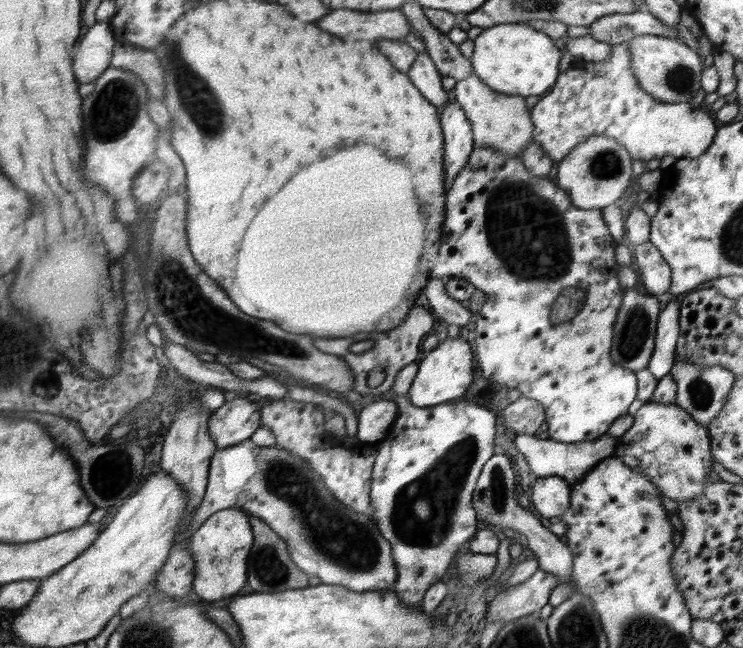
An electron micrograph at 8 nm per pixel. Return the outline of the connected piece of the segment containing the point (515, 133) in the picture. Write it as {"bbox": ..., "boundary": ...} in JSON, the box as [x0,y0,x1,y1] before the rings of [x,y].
{"bbox":[451,72,534,158],"boundary":[[[474,72],[457,81],[451,95],[456,98],[471,122],[476,147],[490,147],[492,150],[498,150],[500,154],[518,158],[524,152],[524,147],[534,141],[534,125],[525,97],[496,92]]]}

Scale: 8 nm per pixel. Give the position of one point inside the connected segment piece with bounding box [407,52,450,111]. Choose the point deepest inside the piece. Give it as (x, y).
(423, 73)

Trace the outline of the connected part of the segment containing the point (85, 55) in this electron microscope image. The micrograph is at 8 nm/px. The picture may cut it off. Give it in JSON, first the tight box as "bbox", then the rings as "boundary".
{"bbox":[75,20,115,84],"boundary":[[[109,20],[97,21],[89,27],[75,56],[75,77],[79,84],[94,83],[110,67],[115,39]]]}

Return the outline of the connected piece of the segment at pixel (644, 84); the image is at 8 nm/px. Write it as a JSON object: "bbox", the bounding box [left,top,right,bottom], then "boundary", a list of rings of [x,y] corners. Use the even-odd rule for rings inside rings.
{"bbox":[628,34,706,103],"boundary":[[[636,34],[628,40],[631,67],[639,85],[656,100],[666,103],[688,102],[700,92],[701,74],[706,64],[700,62],[700,55],[678,39]]]}

